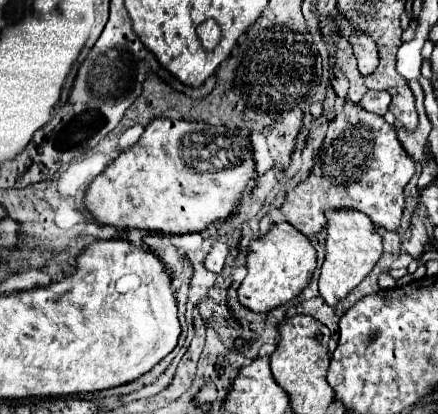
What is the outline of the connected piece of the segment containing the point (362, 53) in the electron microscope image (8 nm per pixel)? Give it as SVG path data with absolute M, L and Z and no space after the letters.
M346 19L340 21L340 29L342 29L342 35L354 47L354 55L358 59L360 73L362 75L370 75L378 67L378 51L376 51L374 41L368 35L364 35L364 33L356 33Z

